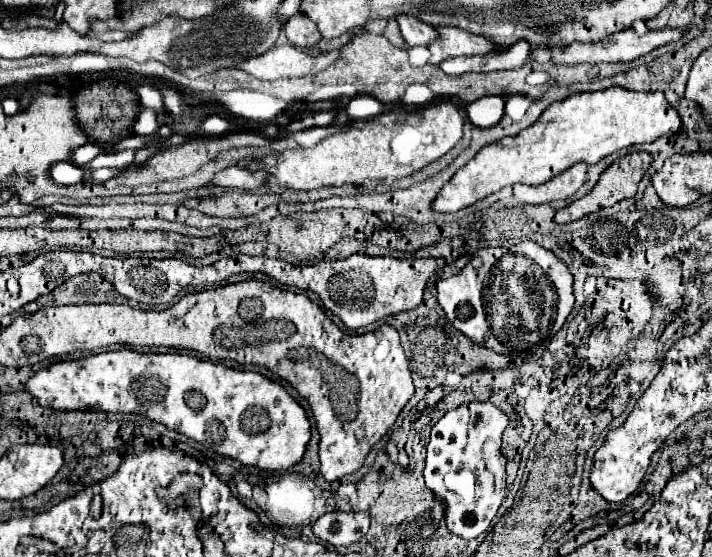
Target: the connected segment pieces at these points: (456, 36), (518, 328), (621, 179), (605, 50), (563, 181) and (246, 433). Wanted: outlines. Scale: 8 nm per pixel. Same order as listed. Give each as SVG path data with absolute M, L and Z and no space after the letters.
M435 25L437 39L427 45L431 51L431 57L427 63L439 65L447 57L459 57L459 55L485 55L489 51L505 51L507 47L495 47L489 43L489 39L483 39L479 35L473 35L459 27L445 27Z
M521 241L513 247L479 249L471 261L453 277L437 281L437 299L447 313L449 323L475 343L503 355L527 355L547 345L563 327L575 305L573 275L555 253L543 249L535 241Z
M635 151L635 153L627 153L627 155L619 157L619 159L599 177L597 185L593 187L593 191L591 191L589 195L585 195L585 197L581 197L581 199L573 201L571 205L567 205L567 207L563 207L563 209L559 209L559 211L555 213L555 223L571 223L571 221L577 221L577 219L581 219L581 217L585 217L585 215L597 211L599 207L611 207L611 205L615 205L615 203L621 201L621 199L635 197L637 185L639 185L639 181L643 179L645 171L651 167L651 163L653 163L653 157L651 157L649 153L645 153L645 151L643 151L643 153L637 153L637 151Z
M685 27L681 29L657 29L657 31L647 31L645 35L637 35L633 29L625 29L621 33L615 33L611 37L605 37L595 43L573 43L565 49L551 49L553 53L553 63L563 63L563 65L577 65L577 63L619 63L619 61L633 61L641 55L651 53L653 49L667 45L671 41L679 41L687 33Z
M579 163L579 165L573 165L571 171L565 171L563 175L557 175L555 179L551 179L543 185L533 187L533 185L519 183L513 187L513 191L521 203L529 203L529 205L541 205L541 203L551 203L557 199L569 199L585 183L585 173L587 173L587 165Z
M115 349L115 351L105 351L105 353L89 355L85 359L79 359L79 361L59 361L59 363L53 363L53 365L45 367L45 369L39 369L27 381L27 391L33 397L39 399L41 407L51 407L51 409L61 409L61 411L91 411L91 409L101 409L105 413L137 413L137 415L149 417L151 421L163 423L169 429L177 427L179 433L191 437L197 443L205 443L207 441L207 447L213 449L219 455L231 457L231 459L235 459L235 461L239 461L243 465L253 465L253 467L259 467L259 469L265 469L265 471L281 471L281 469L289 469L291 465L299 463L303 459L305 447L307 447L307 443L311 439L311 423L307 419L305 409L287 393L287 389L281 383L275 383L269 377L265 377L261 373L255 373L255 371L237 371L237 369L225 367L221 363L203 361L199 357L185 355L185 353L137 353L137 351L131 351L131 349Z

